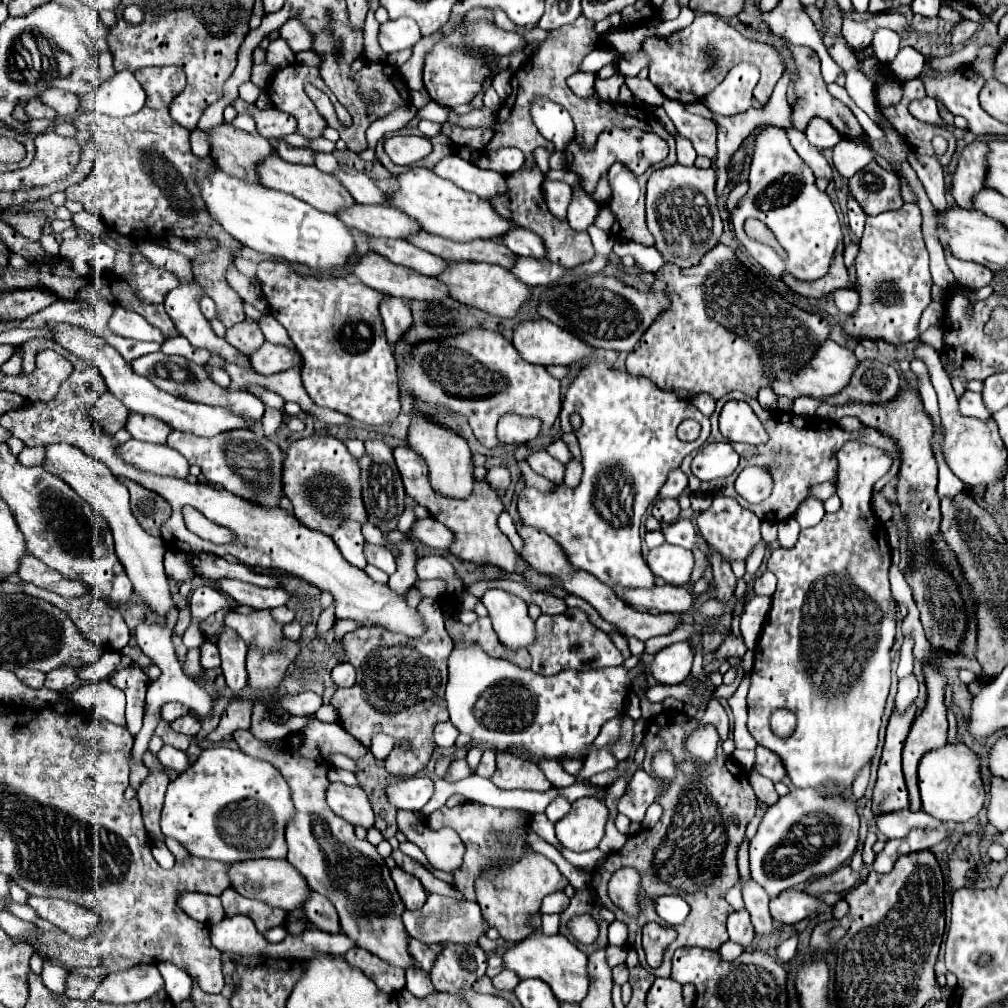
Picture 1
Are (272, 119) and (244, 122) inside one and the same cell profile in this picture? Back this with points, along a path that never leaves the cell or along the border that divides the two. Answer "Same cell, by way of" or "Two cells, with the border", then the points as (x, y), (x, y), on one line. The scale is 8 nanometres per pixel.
Two cells, with the border (239, 114), (249, 113), (249, 115), (252, 116), (252, 118), (254, 118), (254, 120), (256, 121), (257, 133)

